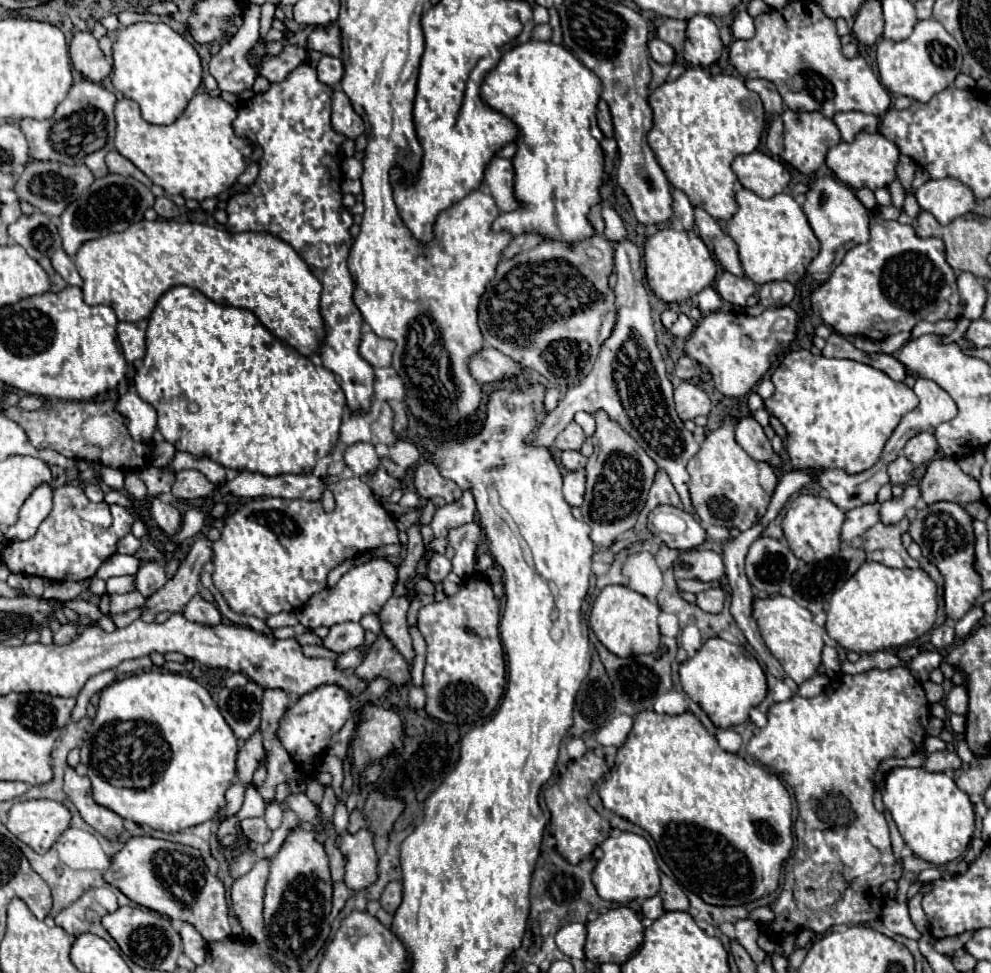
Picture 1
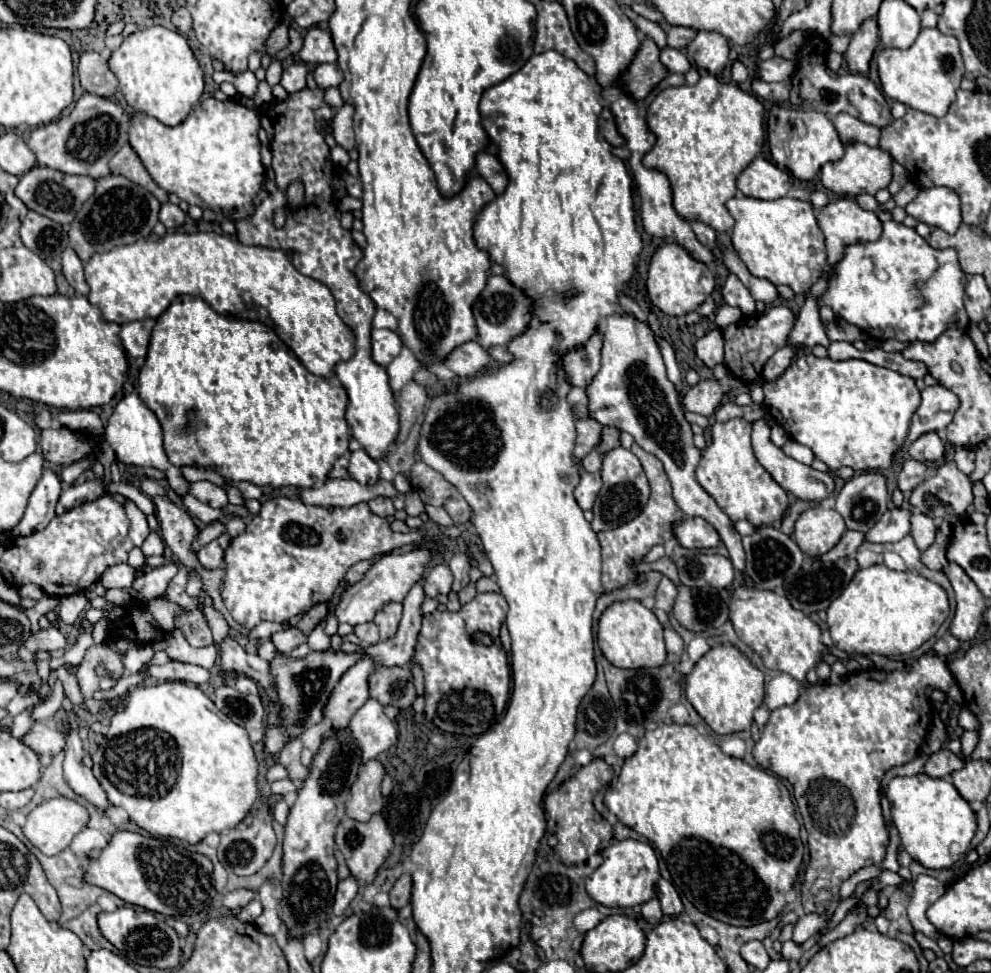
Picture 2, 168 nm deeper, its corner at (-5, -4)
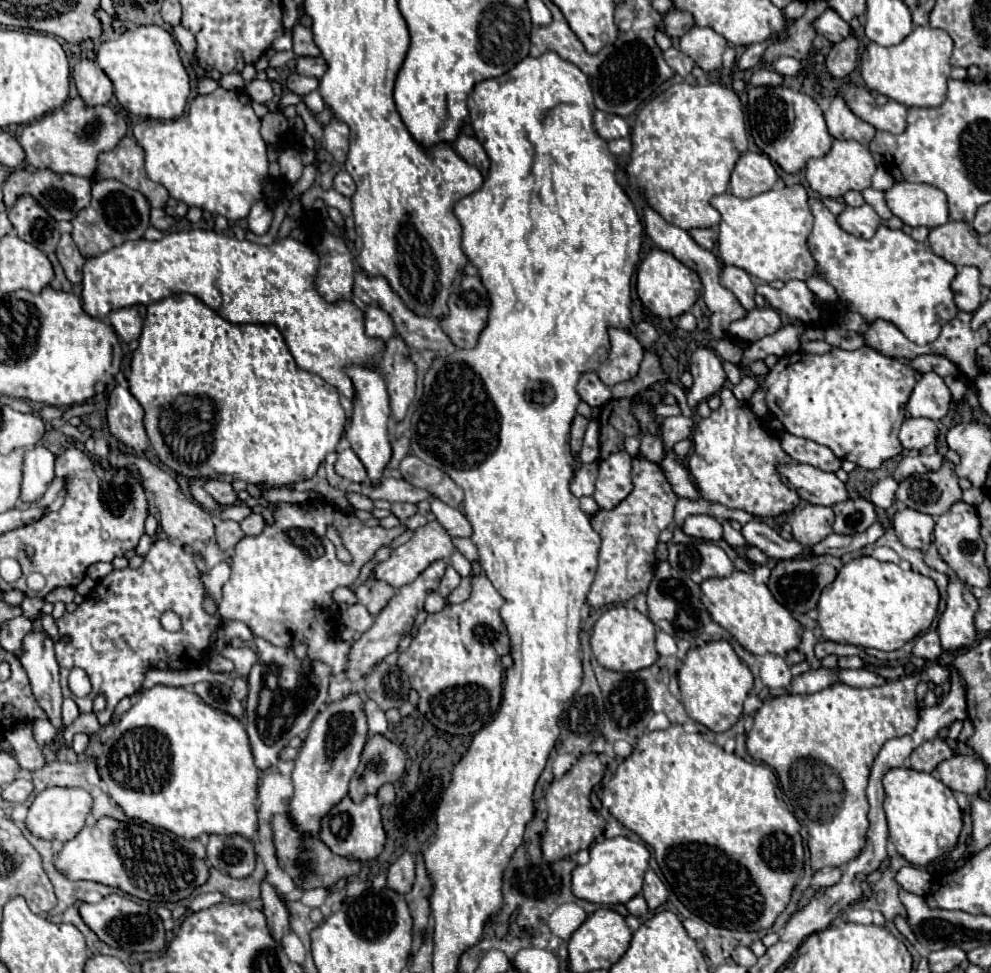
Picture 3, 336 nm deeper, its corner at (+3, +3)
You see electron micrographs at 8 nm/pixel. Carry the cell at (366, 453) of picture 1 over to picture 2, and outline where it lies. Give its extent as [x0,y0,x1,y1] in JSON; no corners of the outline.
[348,448,380,484]

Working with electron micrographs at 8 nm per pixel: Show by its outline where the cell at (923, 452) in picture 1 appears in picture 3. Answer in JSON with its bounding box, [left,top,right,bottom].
[900,417,936,451]

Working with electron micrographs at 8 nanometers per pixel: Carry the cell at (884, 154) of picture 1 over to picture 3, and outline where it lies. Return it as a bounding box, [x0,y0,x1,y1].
[806,141,876,199]

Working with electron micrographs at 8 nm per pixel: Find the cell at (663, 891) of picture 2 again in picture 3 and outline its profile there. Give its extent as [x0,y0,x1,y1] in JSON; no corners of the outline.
[642,869,668,911]

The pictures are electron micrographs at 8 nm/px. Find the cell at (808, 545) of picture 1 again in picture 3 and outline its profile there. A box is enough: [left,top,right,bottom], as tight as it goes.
[792,503,834,547]

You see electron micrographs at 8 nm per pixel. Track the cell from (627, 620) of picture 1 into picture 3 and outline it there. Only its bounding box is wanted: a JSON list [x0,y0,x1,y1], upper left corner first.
[590,605,658,673]

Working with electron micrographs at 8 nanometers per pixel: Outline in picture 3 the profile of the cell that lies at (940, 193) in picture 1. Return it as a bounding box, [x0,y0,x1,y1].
[884,181,948,229]

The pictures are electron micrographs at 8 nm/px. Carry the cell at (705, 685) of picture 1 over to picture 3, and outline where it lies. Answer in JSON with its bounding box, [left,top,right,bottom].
[678,641,752,733]

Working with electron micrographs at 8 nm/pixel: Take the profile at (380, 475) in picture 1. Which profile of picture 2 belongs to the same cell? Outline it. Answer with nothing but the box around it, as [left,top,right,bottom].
[368,496,396,518]

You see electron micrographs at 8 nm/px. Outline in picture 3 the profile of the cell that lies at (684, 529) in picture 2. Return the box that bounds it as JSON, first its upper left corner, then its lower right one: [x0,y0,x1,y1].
[682,515,722,541]

